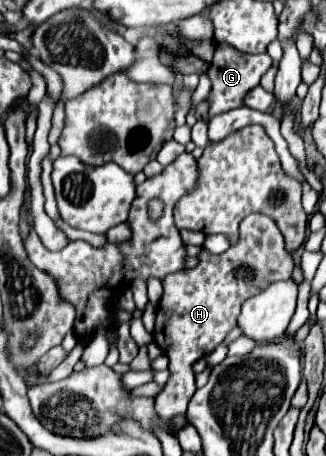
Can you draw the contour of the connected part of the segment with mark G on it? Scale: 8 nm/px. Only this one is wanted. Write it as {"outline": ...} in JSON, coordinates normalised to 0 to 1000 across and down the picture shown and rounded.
{"outline":[[[666,96],[660,105],[660,123],[653,136],[635,154],[635,167],[647,175],[647,202],[635,211],[641,224],[641,259],[678,250],[678,246],[702,246],[709,237],[739,237],[745,232],[745,215],[752,206],[794,189],[801,167],[831,149],[831,123],[825,118],[739,118],[721,105],[702,105],[702,96]]]}

